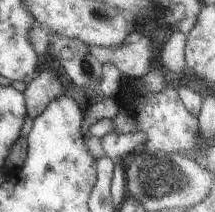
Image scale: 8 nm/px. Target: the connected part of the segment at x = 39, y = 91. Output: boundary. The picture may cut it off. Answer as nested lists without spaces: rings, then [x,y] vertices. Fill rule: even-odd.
[[[48,49],[45,54],[44,65],[40,73],[27,83],[23,94],[27,99],[28,116],[35,118],[39,116],[56,98],[62,97],[65,88],[59,79],[61,70],[55,63],[52,50]]]

